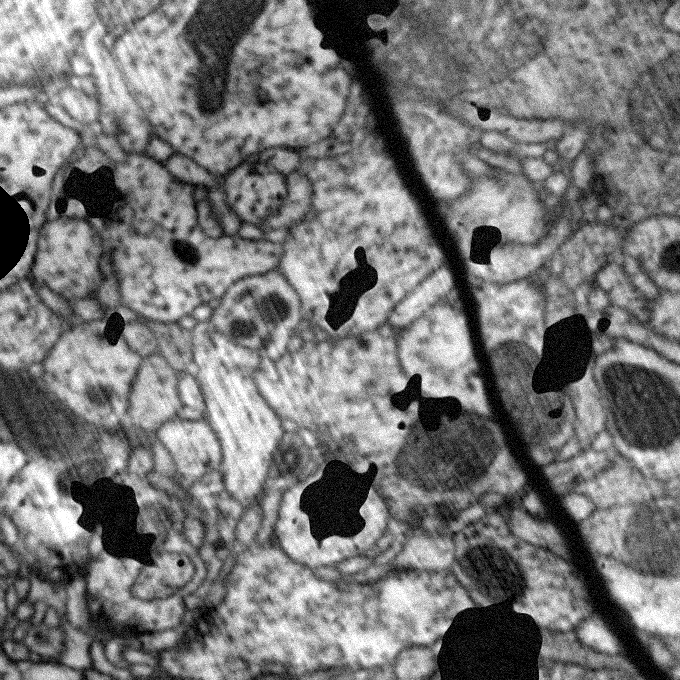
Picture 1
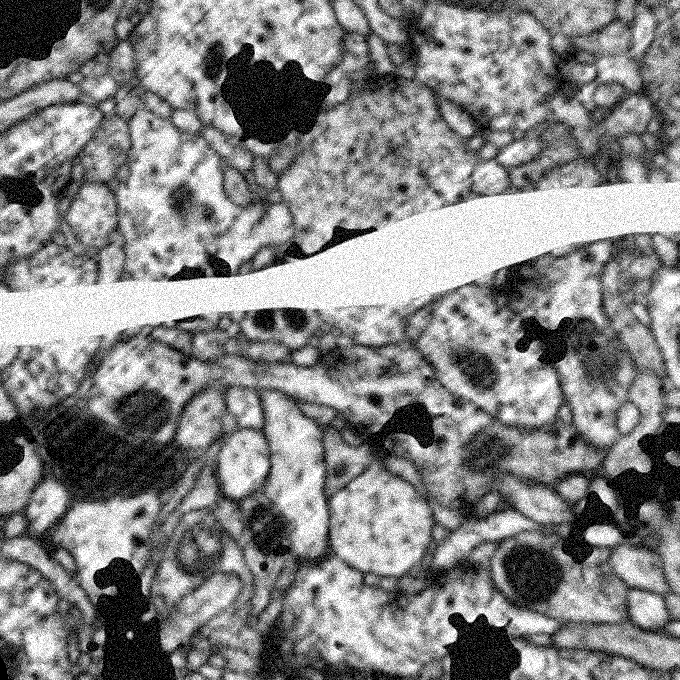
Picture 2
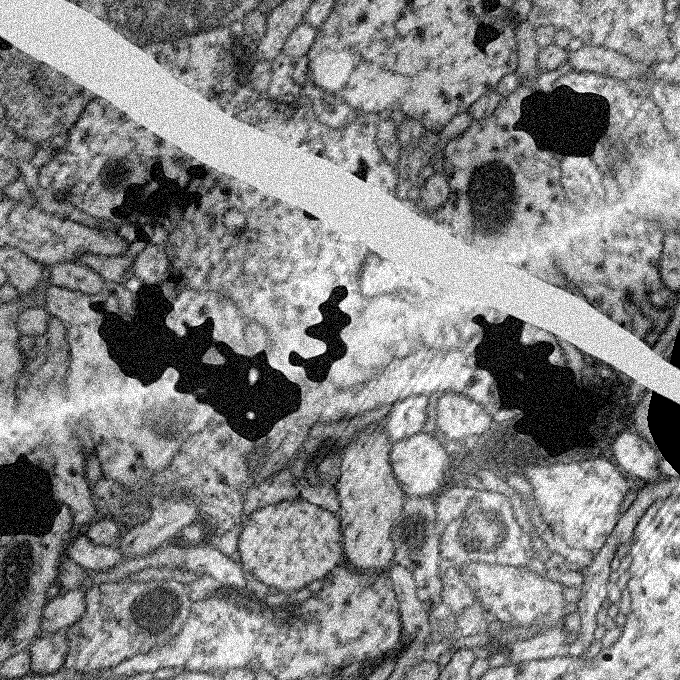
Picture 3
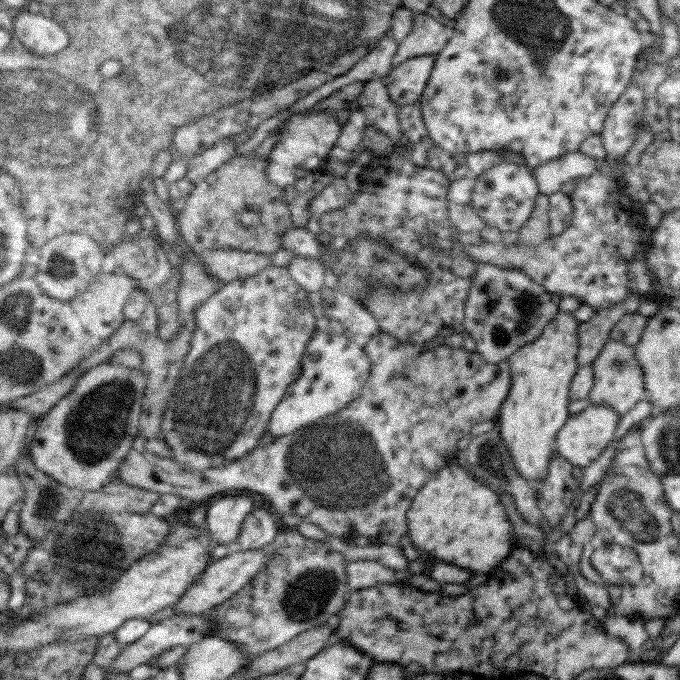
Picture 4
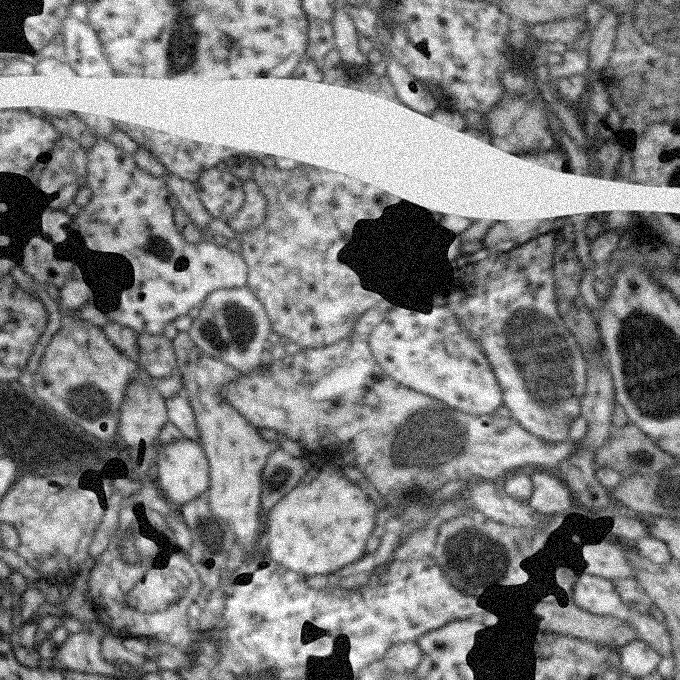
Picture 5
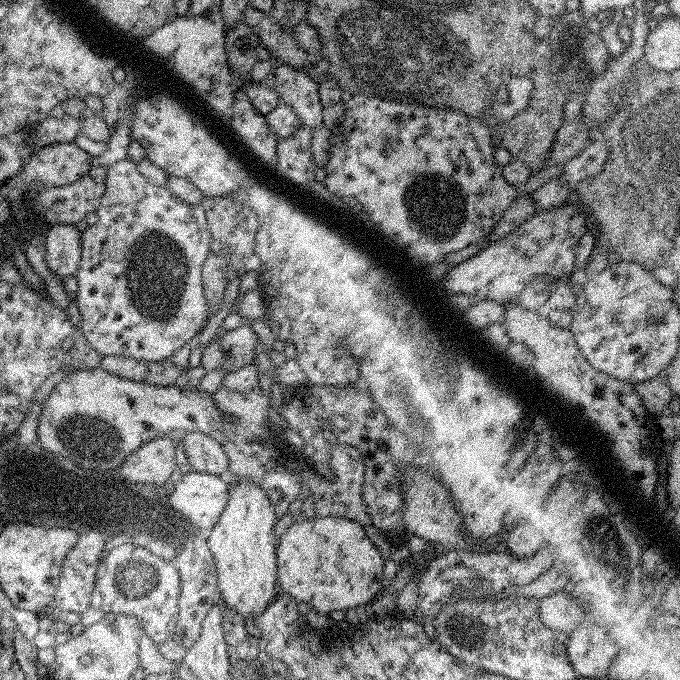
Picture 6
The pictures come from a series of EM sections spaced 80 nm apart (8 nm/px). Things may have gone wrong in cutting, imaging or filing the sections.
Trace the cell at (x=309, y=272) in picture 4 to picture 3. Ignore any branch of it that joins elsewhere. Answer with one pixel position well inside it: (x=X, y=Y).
(x=152, y=266)

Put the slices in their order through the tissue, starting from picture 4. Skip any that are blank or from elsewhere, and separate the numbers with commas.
4, 1, 5, 2, 3, 6

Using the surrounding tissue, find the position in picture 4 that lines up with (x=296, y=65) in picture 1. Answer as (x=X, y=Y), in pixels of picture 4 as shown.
(x=467, y=73)

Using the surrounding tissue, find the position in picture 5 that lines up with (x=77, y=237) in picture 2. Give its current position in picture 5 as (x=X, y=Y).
(x=32, y=262)

